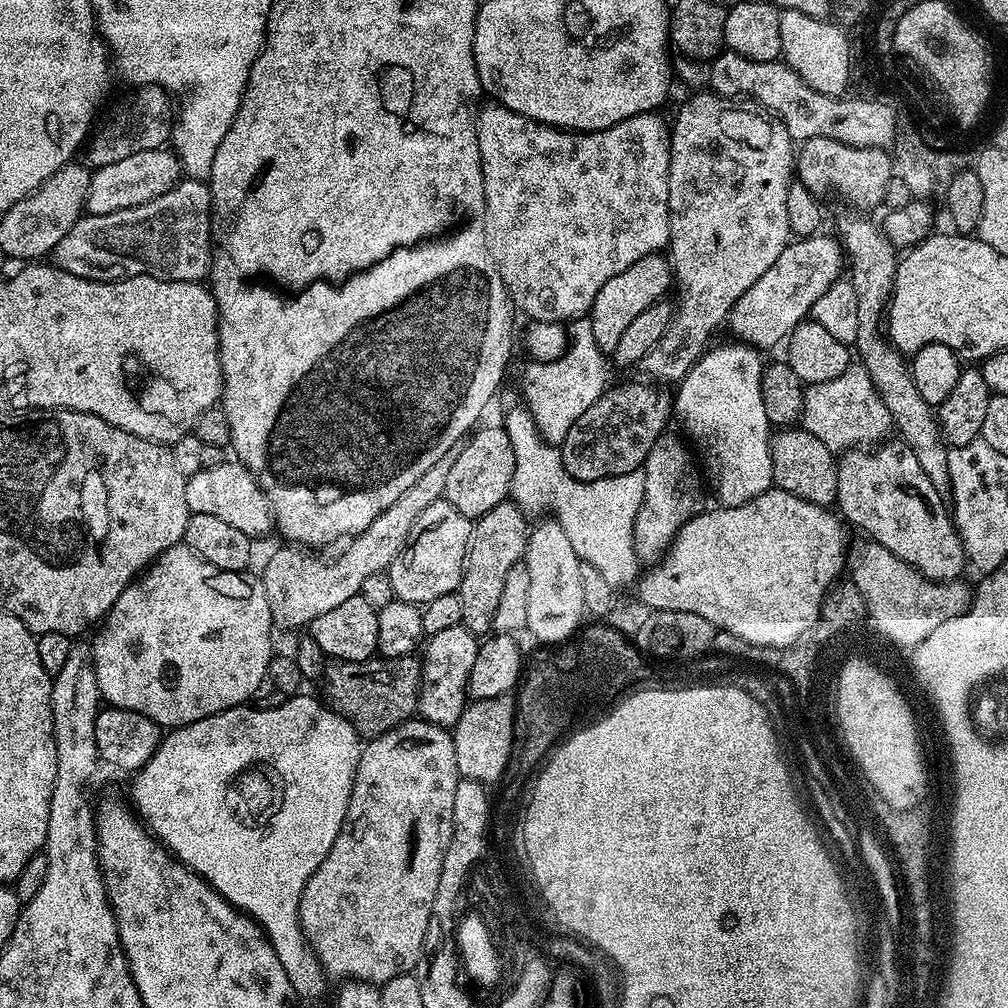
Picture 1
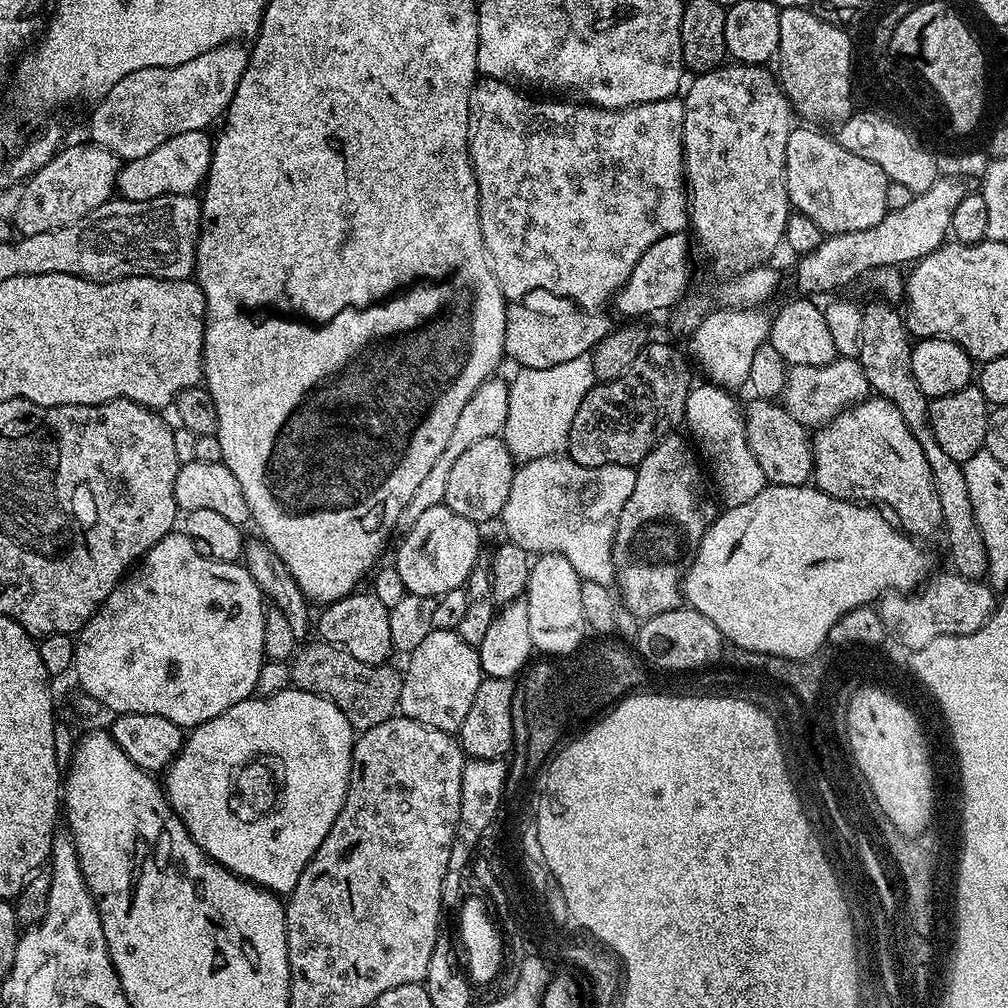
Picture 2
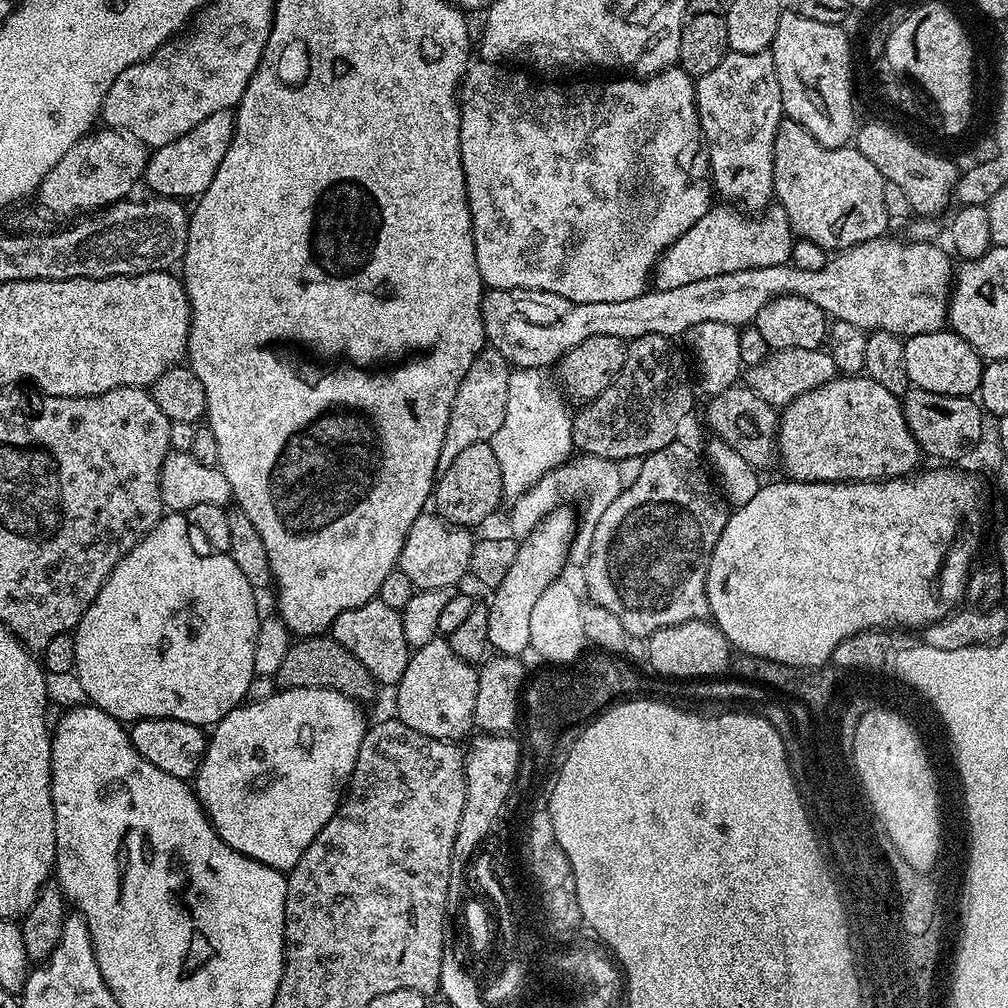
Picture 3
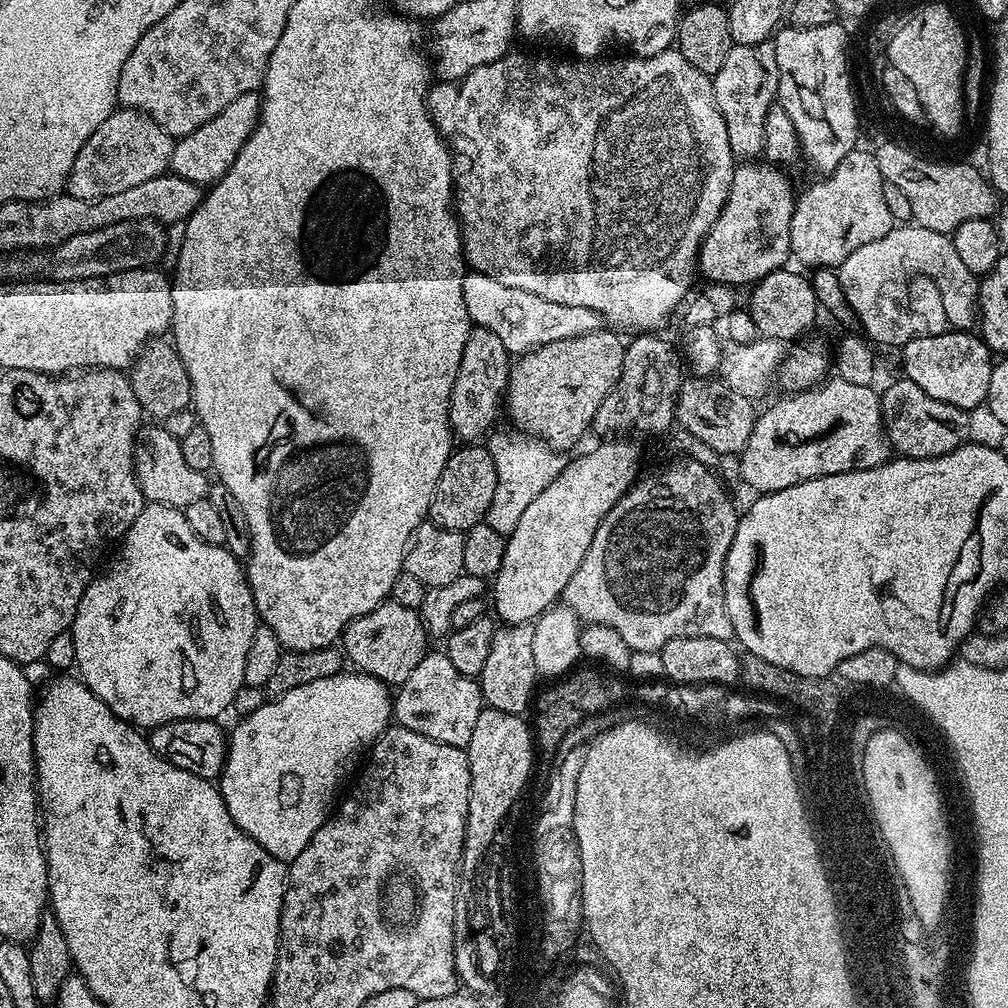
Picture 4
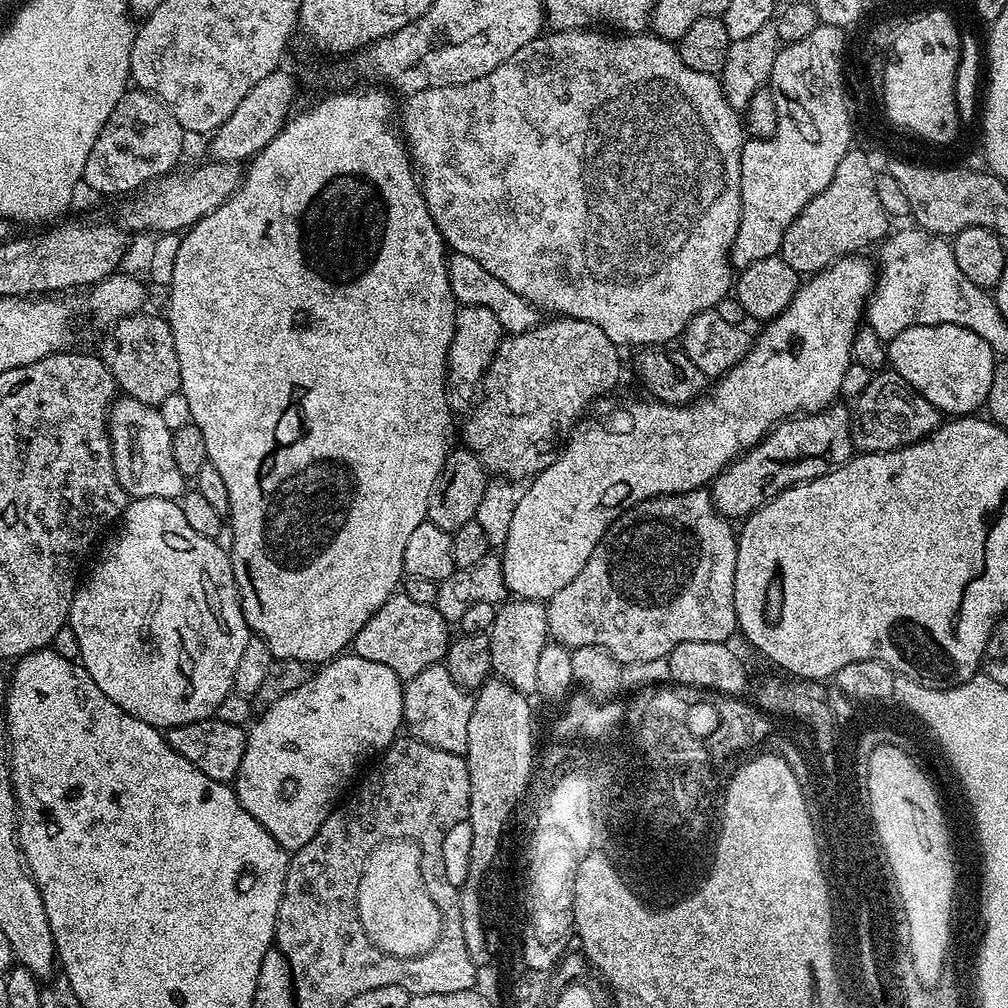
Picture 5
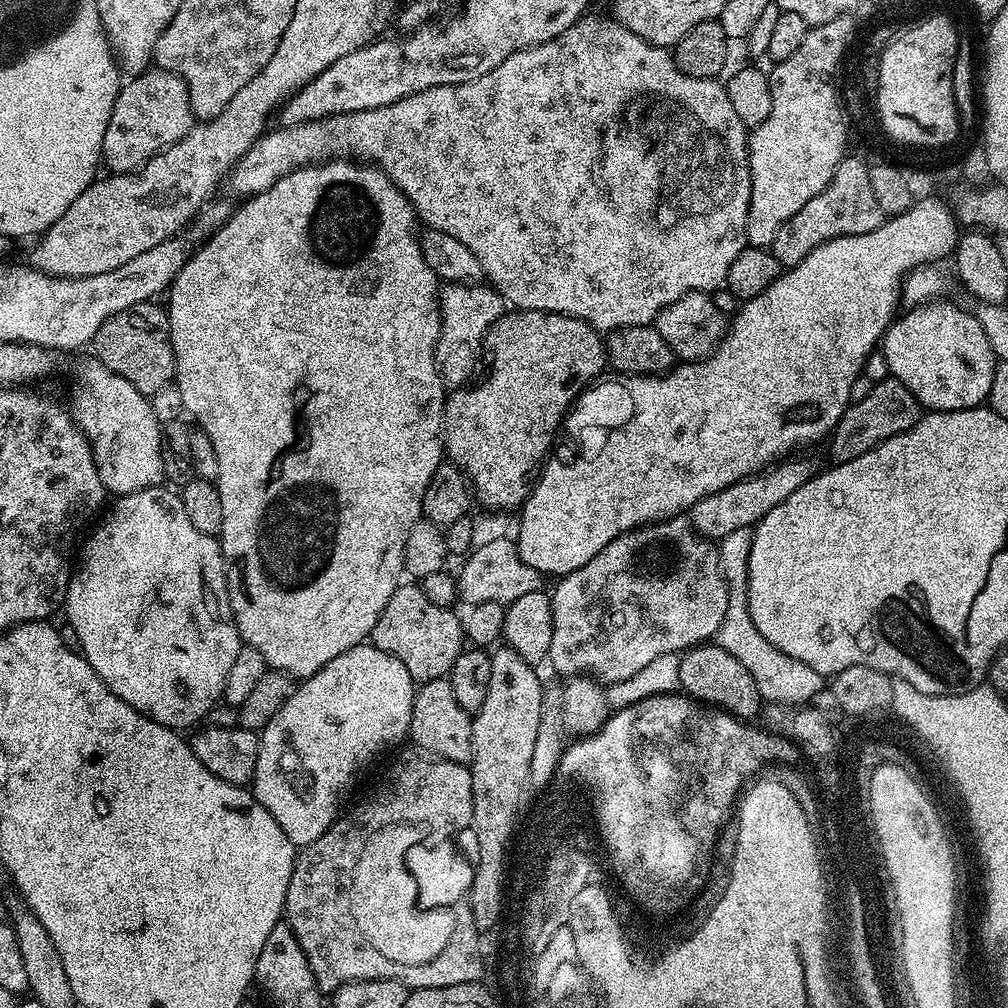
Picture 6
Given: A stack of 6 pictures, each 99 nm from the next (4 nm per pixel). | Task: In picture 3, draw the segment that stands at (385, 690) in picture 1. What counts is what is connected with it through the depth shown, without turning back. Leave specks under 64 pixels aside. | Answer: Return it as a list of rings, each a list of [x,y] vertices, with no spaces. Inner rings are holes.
[[[328,634],[305,636],[289,643],[286,658],[282,658],[282,666],[278,666],[274,679],[281,689],[329,688],[338,690],[357,702],[374,699],[378,691],[370,670],[366,670],[366,666],[362,666],[362,662],[358,662],[358,658],[354,658],[354,654],[346,650],[346,646],[342,646]]]

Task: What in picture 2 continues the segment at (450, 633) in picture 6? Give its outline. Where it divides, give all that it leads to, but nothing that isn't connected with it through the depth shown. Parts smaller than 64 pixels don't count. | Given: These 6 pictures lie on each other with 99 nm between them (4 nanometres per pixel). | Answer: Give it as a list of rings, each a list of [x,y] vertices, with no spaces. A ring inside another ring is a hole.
[[[357,590],[350,596],[343,596],[333,604],[323,605],[321,616],[318,616],[318,632],[320,628],[319,639],[326,644],[333,644],[358,658],[358,662],[367,664],[387,664],[393,655],[394,649],[390,642],[390,614],[388,608],[378,602],[378,598],[371,590]]]

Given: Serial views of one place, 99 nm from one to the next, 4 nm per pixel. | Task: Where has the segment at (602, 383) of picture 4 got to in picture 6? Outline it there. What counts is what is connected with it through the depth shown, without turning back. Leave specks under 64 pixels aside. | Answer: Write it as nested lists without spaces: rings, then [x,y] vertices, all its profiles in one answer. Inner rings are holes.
[[[508,310],[505,311],[503,316],[498,318],[498,322],[494,326],[490,326],[490,330],[484,336],[482,348],[484,351],[482,356],[483,363],[484,360],[488,363],[488,369],[485,370],[484,377],[480,381],[477,379],[465,387],[449,391],[444,401],[444,450],[447,459],[451,463],[457,464],[461,472],[468,477],[474,489],[475,499],[479,503],[481,500],[485,504],[483,506],[485,509],[508,514],[511,513],[511,508],[513,510],[519,509],[532,492],[533,483],[537,479],[546,457],[549,455],[549,453],[547,454],[548,447],[551,446],[552,439],[558,436],[558,429],[561,427],[562,421],[566,413],[571,409],[576,397],[584,391],[586,386],[591,385],[603,373],[600,372],[603,368],[606,368],[604,340],[601,333],[597,332],[595,328],[591,328],[584,320],[575,320],[573,316],[563,316],[557,312]]]

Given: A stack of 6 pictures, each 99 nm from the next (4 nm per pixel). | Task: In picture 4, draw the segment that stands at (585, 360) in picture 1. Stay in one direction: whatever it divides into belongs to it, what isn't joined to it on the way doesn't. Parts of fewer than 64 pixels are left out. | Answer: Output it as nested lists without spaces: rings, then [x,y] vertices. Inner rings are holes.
[[[493,431],[486,440],[486,447],[494,458],[498,474],[498,486],[494,486],[494,502],[490,502],[486,521],[505,538],[511,534],[514,526],[518,526],[526,506],[530,506],[530,502],[534,502],[534,498],[538,498],[538,494],[542,494],[542,490],[546,490],[546,486],[558,478],[558,474],[562,474],[566,463],[565,453],[553,452],[550,445],[535,436],[511,431]]]

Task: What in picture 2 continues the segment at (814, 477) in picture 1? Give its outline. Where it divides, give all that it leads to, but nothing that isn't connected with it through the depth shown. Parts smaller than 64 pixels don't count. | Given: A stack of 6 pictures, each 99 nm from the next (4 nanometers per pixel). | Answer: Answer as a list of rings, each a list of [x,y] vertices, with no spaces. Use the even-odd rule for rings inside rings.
[[[757,398],[750,400],[743,409],[746,442],[750,446],[750,454],[754,454],[758,466],[762,466],[765,481],[778,486],[807,485],[813,479],[809,429],[790,418],[783,403]]]

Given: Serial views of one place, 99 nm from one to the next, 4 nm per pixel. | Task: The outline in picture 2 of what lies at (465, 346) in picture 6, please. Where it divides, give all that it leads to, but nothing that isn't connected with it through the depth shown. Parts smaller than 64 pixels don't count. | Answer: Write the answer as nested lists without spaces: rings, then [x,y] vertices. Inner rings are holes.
[[[489,378],[486,382],[482,382],[482,386],[478,386],[478,390],[470,398],[470,402],[466,402],[466,406],[462,409],[462,414],[458,418],[458,422],[454,426],[454,431],[450,433],[450,442],[446,442],[446,450],[442,450],[442,455],[435,460],[433,468],[426,473],[426,478],[422,478],[422,482],[418,486],[418,491],[414,494],[414,498],[410,498],[410,502],[402,510],[399,522],[401,529],[407,530],[410,526],[414,526],[414,522],[418,522],[418,517],[425,510],[430,510],[430,506],[443,504],[446,498],[446,481],[450,479],[450,469],[454,467],[454,461],[473,442],[478,442],[482,438],[499,436],[503,433],[506,426],[506,414],[508,413],[509,381],[507,379],[496,379]]]

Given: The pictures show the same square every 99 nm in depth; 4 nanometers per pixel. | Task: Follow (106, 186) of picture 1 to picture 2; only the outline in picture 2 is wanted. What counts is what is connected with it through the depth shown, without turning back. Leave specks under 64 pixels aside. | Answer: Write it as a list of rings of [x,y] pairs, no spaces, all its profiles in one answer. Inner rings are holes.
[[[207,131],[178,134],[178,138],[170,138],[170,142],[162,142],[158,150],[150,150],[150,154],[142,154],[142,158],[127,161],[116,179],[116,192],[123,199],[134,202],[193,195],[208,178],[214,143],[213,137],[208,135]]]

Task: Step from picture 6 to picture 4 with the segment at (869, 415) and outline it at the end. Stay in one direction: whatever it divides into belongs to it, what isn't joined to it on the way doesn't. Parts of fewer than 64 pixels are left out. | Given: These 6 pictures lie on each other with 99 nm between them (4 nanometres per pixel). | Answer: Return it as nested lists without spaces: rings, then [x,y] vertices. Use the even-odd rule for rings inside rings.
[[[899,378],[888,389],[880,392],[880,409],[884,419],[884,435],[893,453],[913,460],[914,458],[934,458],[953,452],[958,446],[969,443],[969,413],[958,406],[938,402],[926,394],[919,386],[914,386],[907,378]]]

